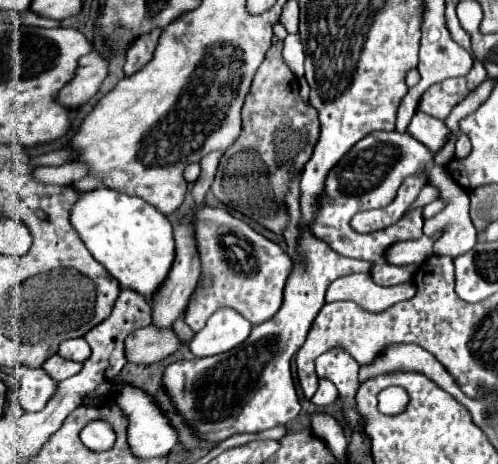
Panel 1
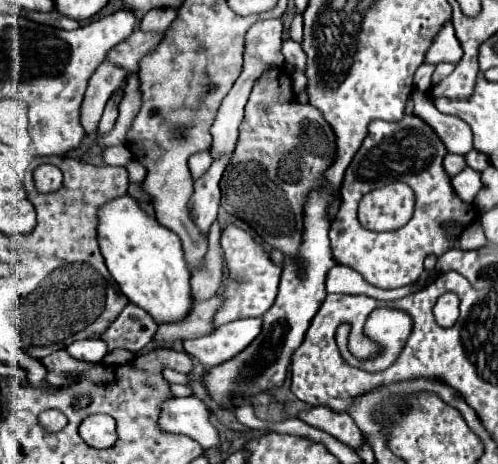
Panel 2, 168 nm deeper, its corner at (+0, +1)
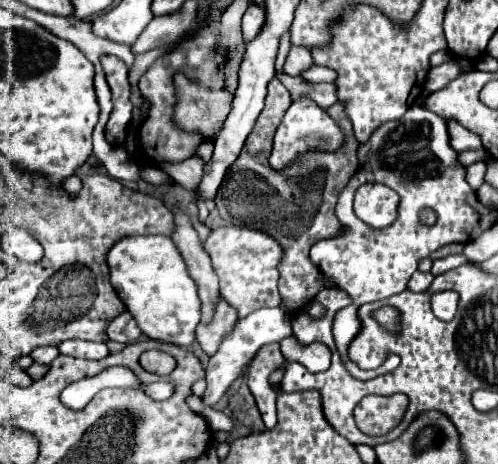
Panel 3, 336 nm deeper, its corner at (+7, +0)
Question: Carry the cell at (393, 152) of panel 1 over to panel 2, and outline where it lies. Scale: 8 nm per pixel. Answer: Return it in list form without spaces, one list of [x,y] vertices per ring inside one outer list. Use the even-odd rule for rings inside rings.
[[[405,116],[399,122],[385,122],[385,120],[377,120],[371,122],[375,124],[375,130],[369,130],[367,138],[363,140],[361,148],[357,150],[357,154],[353,156],[349,168],[345,170],[345,178],[341,184],[341,204],[339,204],[339,212],[331,224],[331,250],[333,256],[339,264],[343,266],[351,266],[353,270],[357,270],[369,284],[377,286],[377,288],[399,288],[405,284],[413,284],[419,280],[419,276],[423,274],[423,260],[429,254],[443,254],[445,250],[453,248],[451,242],[447,242],[447,236],[443,234],[441,222],[445,222],[447,218],[455,218],[457,222],[463,222],[463,226],[467,226],[473,218],[477,218],[477,210],[471,204],[461,202],[453,190],[451,190],[451,178],[445,174],[443,170],[443,158],[447,154],[443,142],[439,140],[439,136],[417,116]],[[383,178],[399,178],[403,182],[407,182],[409,186],[413,186],[415,196],[417,196],[417,204],[415,204],[415,212],[413,218],[399,230],[393,232],[371,232],[365,230],[359,220],[357,220],[357,204],[359,200],[369,194],[371,190],[377,190],[383,186]]]

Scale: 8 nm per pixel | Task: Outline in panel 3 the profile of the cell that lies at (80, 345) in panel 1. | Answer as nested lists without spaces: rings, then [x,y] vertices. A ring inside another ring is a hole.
[[[64,341],[58,345],[62,355],[72,355],[80,359],[104,359],[110,351],[106,343],[94,343],[94,341]]]

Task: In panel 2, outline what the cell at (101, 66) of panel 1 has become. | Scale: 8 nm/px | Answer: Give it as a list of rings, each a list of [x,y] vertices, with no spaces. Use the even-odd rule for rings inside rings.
[[[137,30],[125,42],[109,50],[105,56],[105,62],[113,62],[121,68],[127,68],[129,72],[135,72],[139,68],[139,60],[143,58],[143,54],[153,50],[161,38],[163,34],[151,34],[151,32]]]

